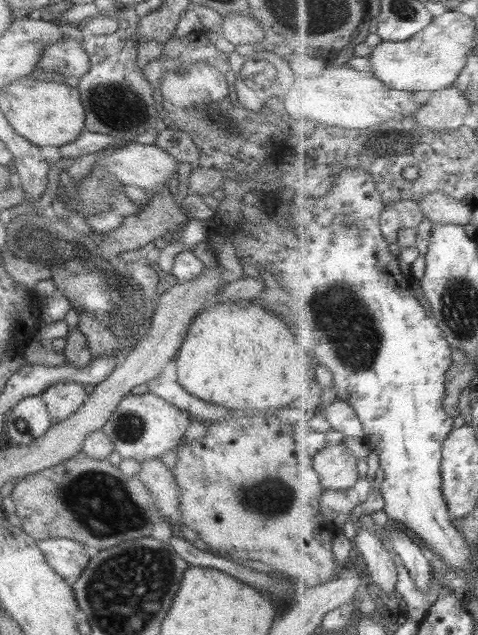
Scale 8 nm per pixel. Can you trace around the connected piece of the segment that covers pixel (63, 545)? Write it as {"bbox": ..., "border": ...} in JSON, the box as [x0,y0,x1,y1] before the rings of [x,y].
{"bbox":[36,538,91,582],"border":[[[47,538],[36,543],[45,562],[67,582],[81,574],[91,557],[88,548],[67,538]]]}

